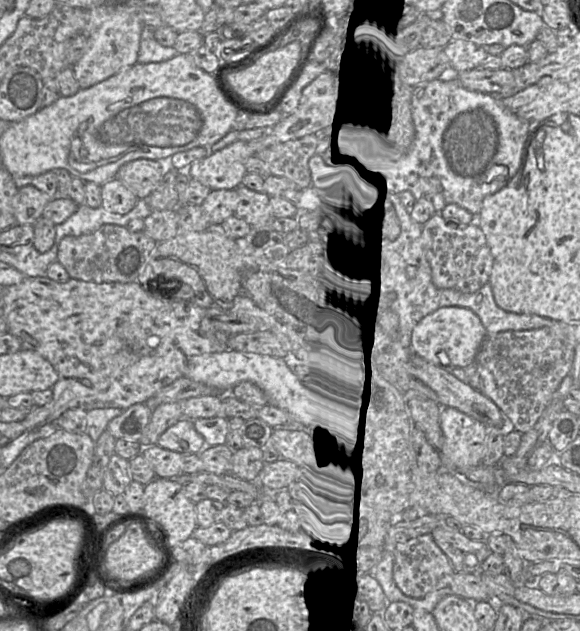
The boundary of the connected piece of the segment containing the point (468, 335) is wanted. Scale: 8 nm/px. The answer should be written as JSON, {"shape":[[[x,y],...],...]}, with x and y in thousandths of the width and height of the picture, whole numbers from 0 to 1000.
{"shape":[[[764,485],[724,506],[710,523],[714,559],[760,582],[795,582],[814,575],[841,526],[826,501],[795,485]]]}

